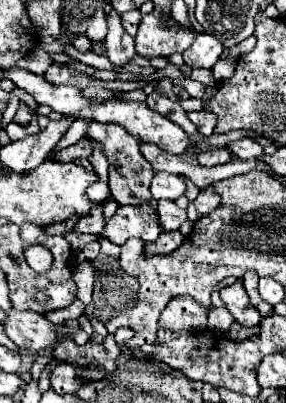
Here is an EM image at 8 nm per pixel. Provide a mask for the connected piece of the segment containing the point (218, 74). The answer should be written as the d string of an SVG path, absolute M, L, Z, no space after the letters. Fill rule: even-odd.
M222 58L222 60L212 68L214 80L216 80L216 82L228 80L228 78L234 74L234 68L236 68L236 60L234 60L234 58Z

